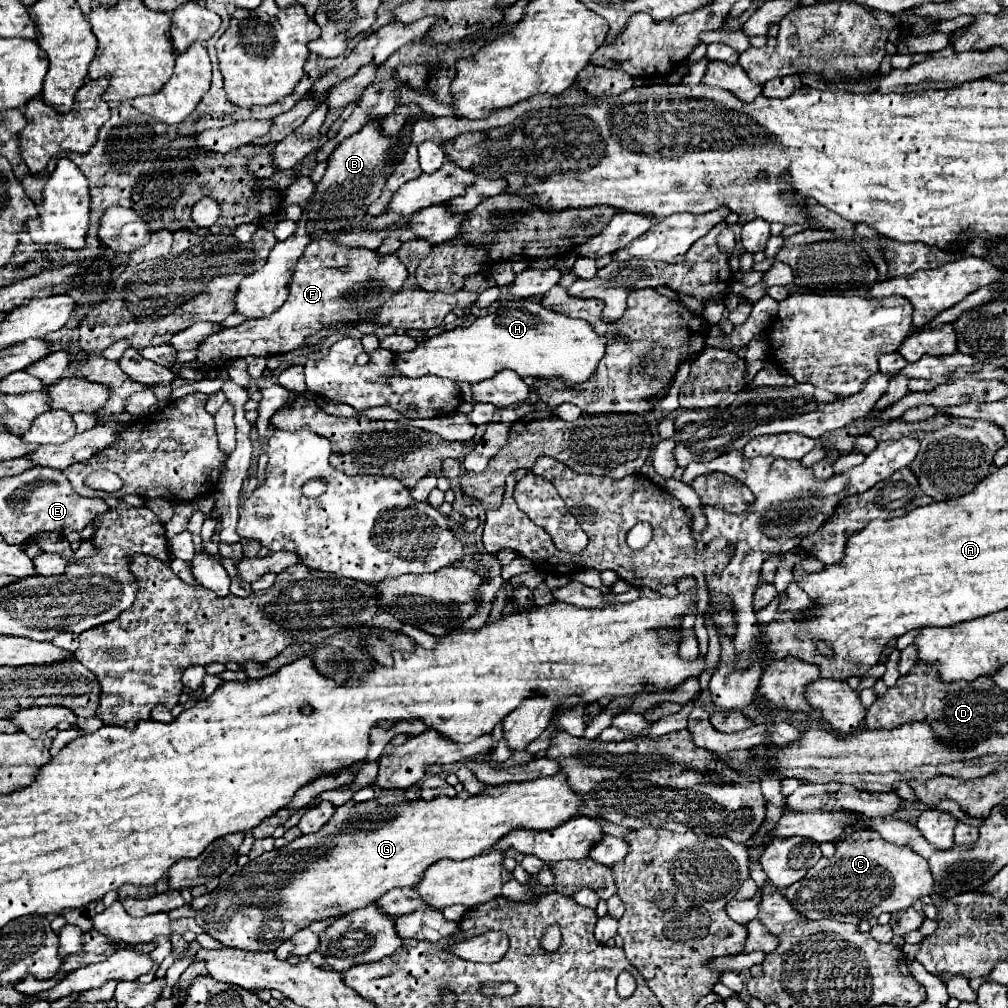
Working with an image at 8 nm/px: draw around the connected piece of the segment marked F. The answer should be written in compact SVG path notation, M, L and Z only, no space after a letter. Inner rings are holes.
M313 240L295 266L291 292L285 304L267 318L245 320L235 328L219 330L199 348L195 360L217 370L225 360L247 356L275 356L305 346L305 338L325 324L365 320L381 300L389 300L405 282L407 270L397 256L377 256L375 250L345 248L335 240ZM347 266L347 270L343 270Z

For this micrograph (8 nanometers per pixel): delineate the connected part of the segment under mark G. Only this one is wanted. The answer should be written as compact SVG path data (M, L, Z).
M565 774L487 786L485 792L475 795L462 790L456 797L435 800L407 800L399 792L383 792L369 802L347 802L336 808L321 832L261 854L221 882L217 890L193 898L191 908L203 932L223 946L275 952L283 940L313 922L365 908L391 888L413 886L423 868L441 858L479 856L515 828L553 830L581 816L581 806L583 796L567 784Z

